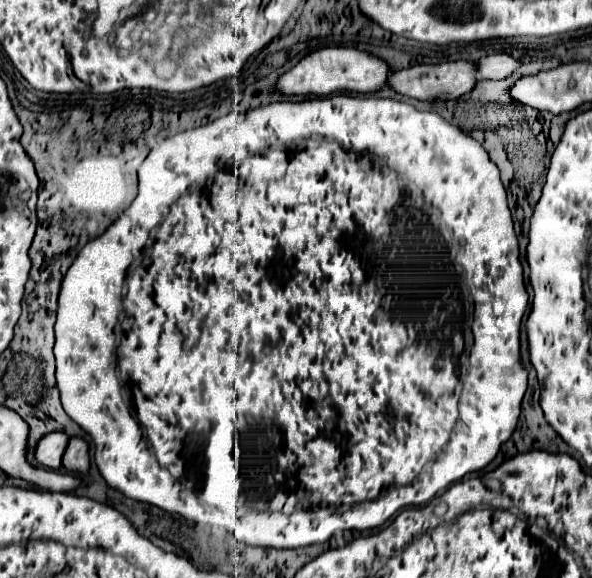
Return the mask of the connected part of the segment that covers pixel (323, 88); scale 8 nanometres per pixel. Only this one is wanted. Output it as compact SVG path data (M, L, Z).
M325 46L319 51L309 53L293 69L283 73L277 79L273 91L279 91L281 95L319 95L319 97L339 93L339 91L371 93L385 87L387 75L389 75L387 63L377 59L375 55L357 51L350 46Z

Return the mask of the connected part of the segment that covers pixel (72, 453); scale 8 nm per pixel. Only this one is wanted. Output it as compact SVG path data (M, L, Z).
M73 437L69 447L67 447L67 455L63 457L63 467L67 471L73 471L73 473L89 473L91 469L91 459L89 459L89 445L87 441L79 439L79 437Z

